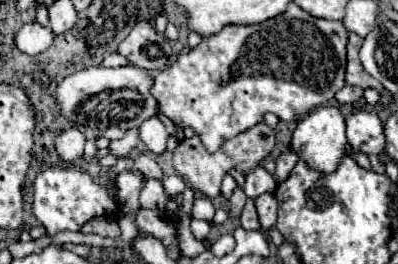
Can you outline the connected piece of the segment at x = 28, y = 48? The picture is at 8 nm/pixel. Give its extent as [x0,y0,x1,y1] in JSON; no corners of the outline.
[16,23,54,55]

